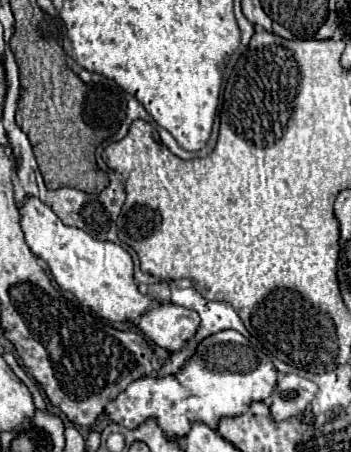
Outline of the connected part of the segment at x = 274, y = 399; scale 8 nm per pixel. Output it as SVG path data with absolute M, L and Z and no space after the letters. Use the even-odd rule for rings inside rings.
M286 374L278 380L272 396L270 396L270 408L274 420L286 420L290 416L300 416L306 406L312 402L318 386L302 378L298 374Z

